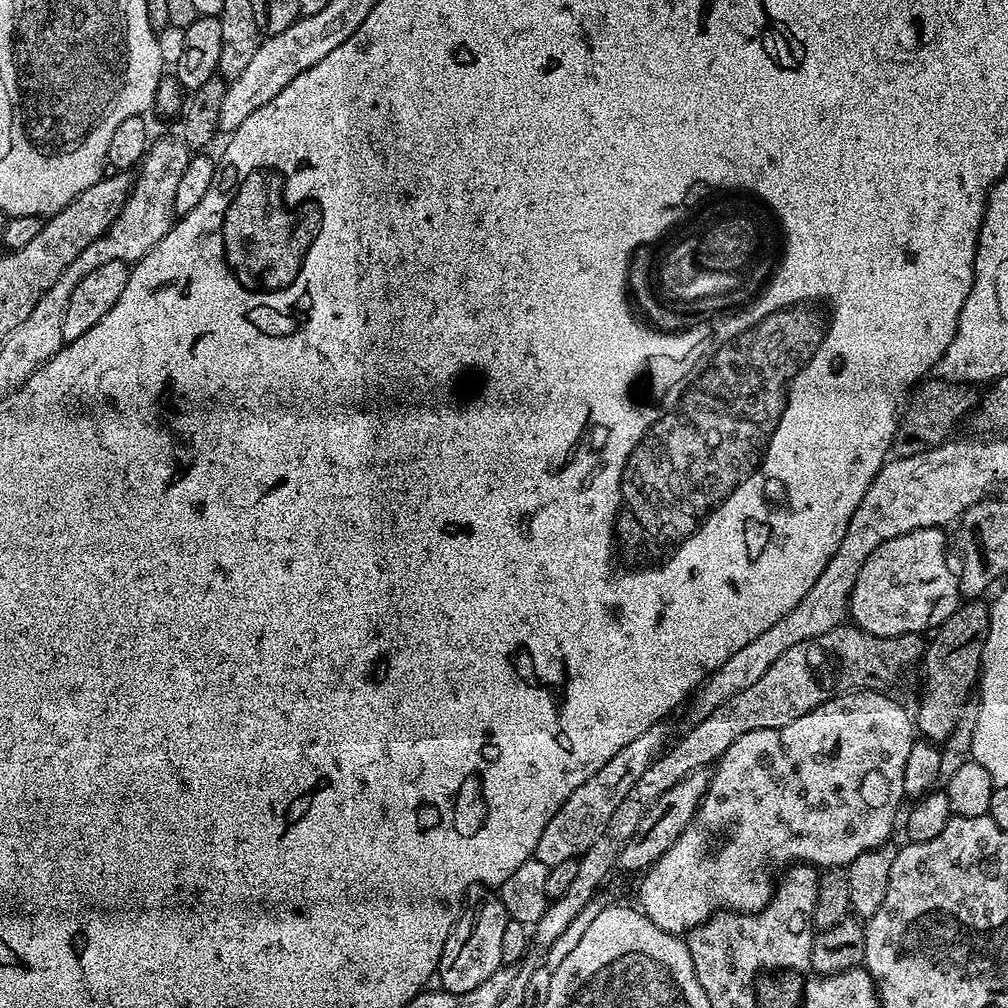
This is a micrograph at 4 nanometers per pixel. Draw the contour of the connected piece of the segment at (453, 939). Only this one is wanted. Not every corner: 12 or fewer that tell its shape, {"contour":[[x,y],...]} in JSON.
{"contour":[[469,890],[442,950],[443,991],[466,994],[502,967],[506,906]]}

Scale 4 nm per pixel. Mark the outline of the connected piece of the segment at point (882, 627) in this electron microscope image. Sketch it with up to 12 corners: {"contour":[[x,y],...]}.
{"contour":[[940,526],[882,542],[858,570],[850,620],[924,634],[962,603]]}

